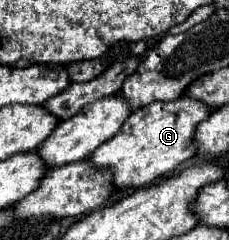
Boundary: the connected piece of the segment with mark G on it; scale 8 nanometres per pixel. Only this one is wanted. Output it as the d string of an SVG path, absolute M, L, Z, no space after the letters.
M187 95L167 103L151 103L149 107L133 111L123 123L121 131L105 141L101 147L97 147L97 151L91 153L89 161L97 167L109 167L113 171L113 183L119 189L143 187L197 153L197 125L205 121L211 113L213 111L207 111L203 103L187 99Z

